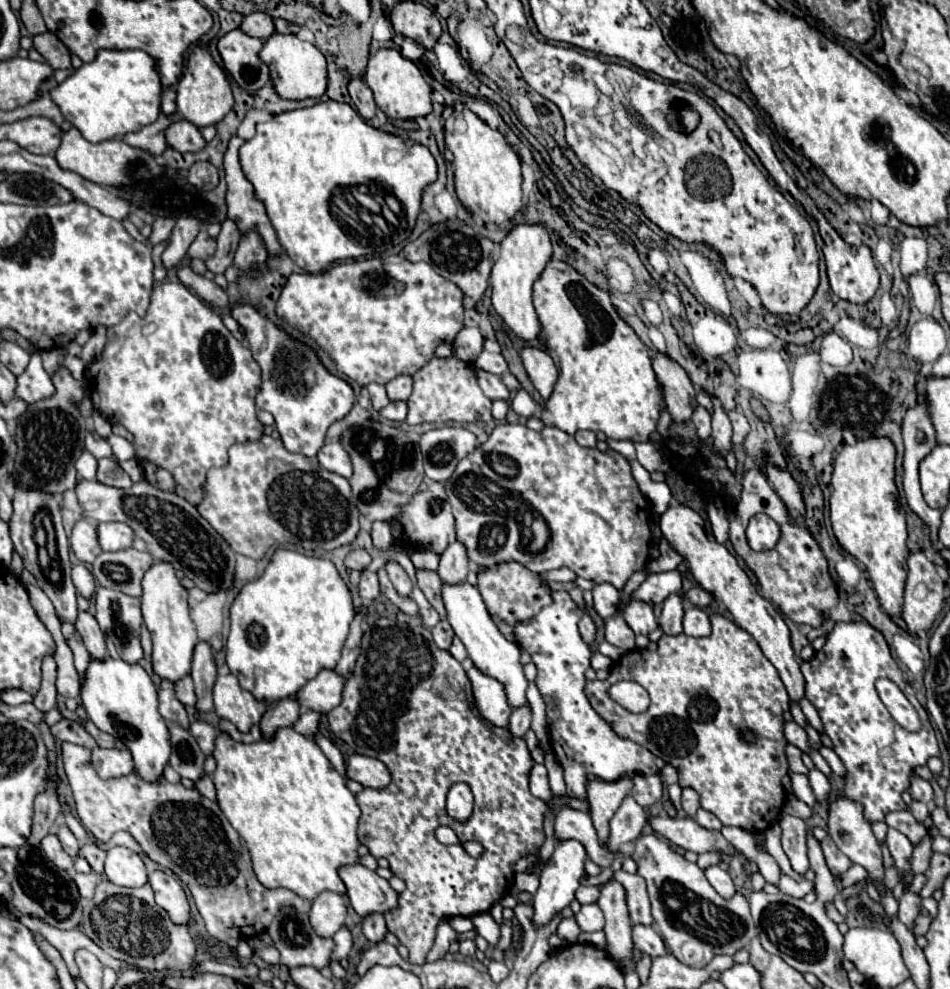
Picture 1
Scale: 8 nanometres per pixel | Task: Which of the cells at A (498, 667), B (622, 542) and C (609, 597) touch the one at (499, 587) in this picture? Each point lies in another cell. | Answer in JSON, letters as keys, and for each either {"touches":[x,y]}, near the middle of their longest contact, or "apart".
{"A":{"touches":[483,601]},"B":{"touches":[514,562]},"C":"apart"}

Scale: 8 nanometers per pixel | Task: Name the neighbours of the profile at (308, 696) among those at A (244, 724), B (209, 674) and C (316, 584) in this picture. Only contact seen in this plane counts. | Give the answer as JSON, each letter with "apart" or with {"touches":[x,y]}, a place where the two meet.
{"A":"apart","B":"apart","C":{"touches":[313,678]}}

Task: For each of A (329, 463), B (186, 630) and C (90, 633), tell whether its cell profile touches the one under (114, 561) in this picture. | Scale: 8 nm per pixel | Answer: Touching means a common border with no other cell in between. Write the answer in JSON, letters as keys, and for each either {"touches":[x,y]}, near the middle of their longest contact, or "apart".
{"A":"apart","B":{"touches":[143,577]},"C":"apart"}

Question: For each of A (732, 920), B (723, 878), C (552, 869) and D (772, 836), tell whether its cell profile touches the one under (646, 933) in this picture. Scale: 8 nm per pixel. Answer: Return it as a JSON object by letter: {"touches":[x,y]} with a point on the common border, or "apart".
{"A":{"touches":[661,938]},"B":"apart","C":"apart","D":"apart"}

